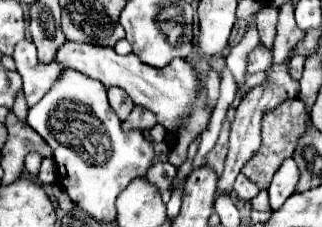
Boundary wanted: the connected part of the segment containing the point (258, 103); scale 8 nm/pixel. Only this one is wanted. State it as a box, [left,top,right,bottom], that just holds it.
[216,62,300,196]

